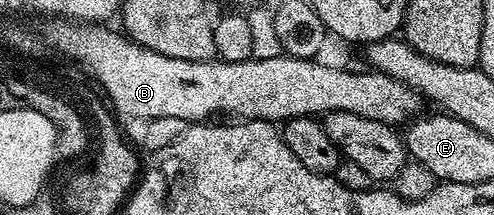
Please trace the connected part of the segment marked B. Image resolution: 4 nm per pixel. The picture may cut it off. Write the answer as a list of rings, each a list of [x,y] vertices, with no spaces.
[[[96,24],[87,30],[61,26],[54,34],[56,42],[73,54],[74,63],[82,62],[93,73],[94,80],[113,101],[112,109],[129,118],[174,117],[196,124],[214,116],[232,116],[237,120],[257,118],[260,122],[281,124],[287,118],[324,116],[330,110],[342,110],[397,128],[422,113],[422,96],[386,74],[356,74],[340,65],[324,66],[321,60],[288,56],[254,56],[246,62],[175,60],[146,50],[107,27]]]

